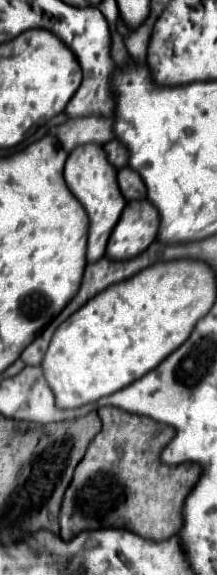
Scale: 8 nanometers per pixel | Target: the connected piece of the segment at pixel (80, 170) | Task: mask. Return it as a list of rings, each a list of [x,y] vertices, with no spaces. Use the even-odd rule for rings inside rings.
[[[81,145],[69,153],[65,163],[65,183],[69,191],[77,197],[89,217],[89,243],[87,243],[87,263],[99,261],[105,255],[105,247],[113,227],[117,225],[121,211],[125,207],[125,199],[117,187],[117,171],[107,163],[105,151],[99,145]]]

